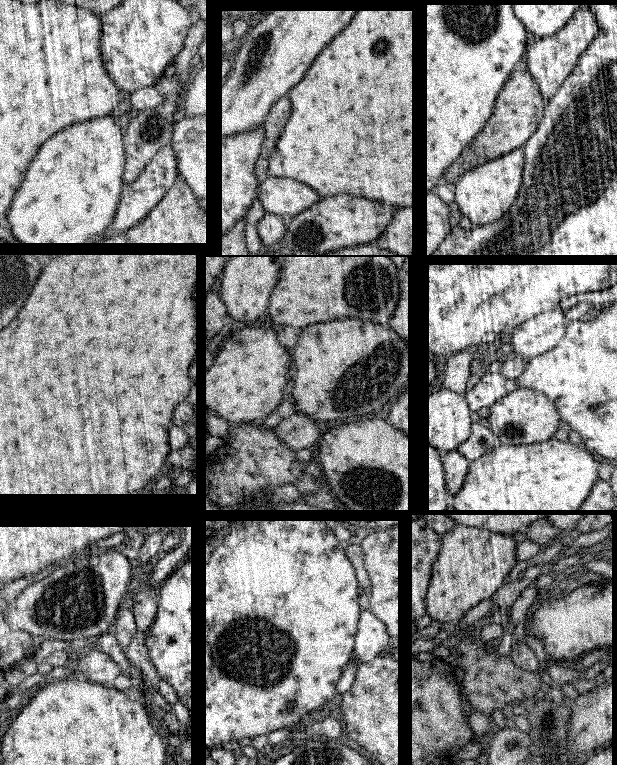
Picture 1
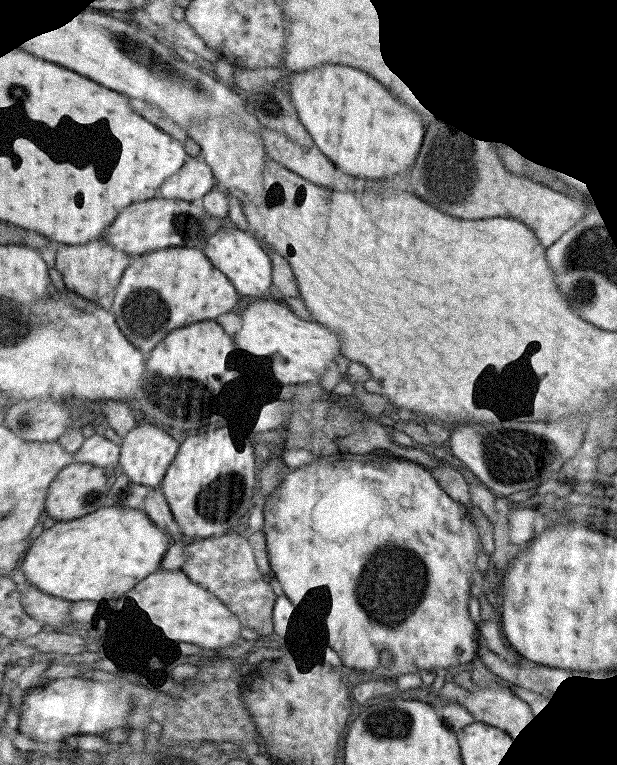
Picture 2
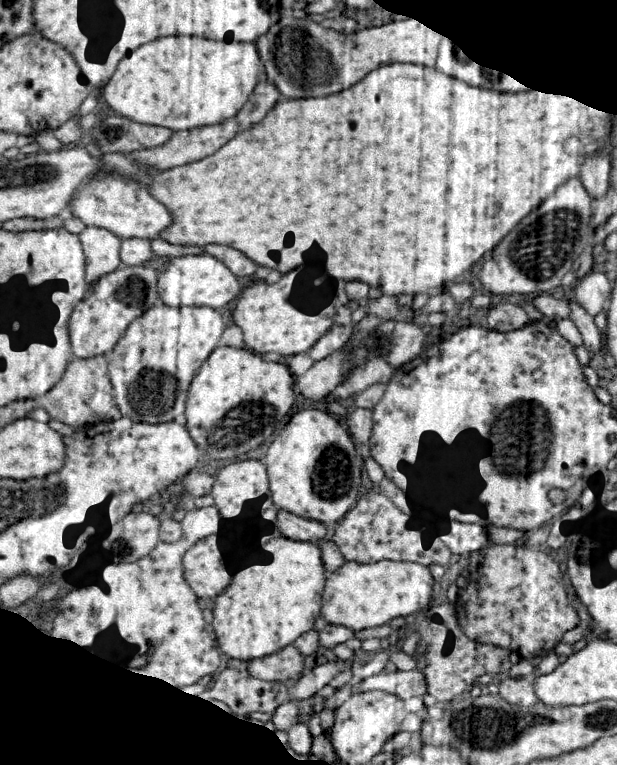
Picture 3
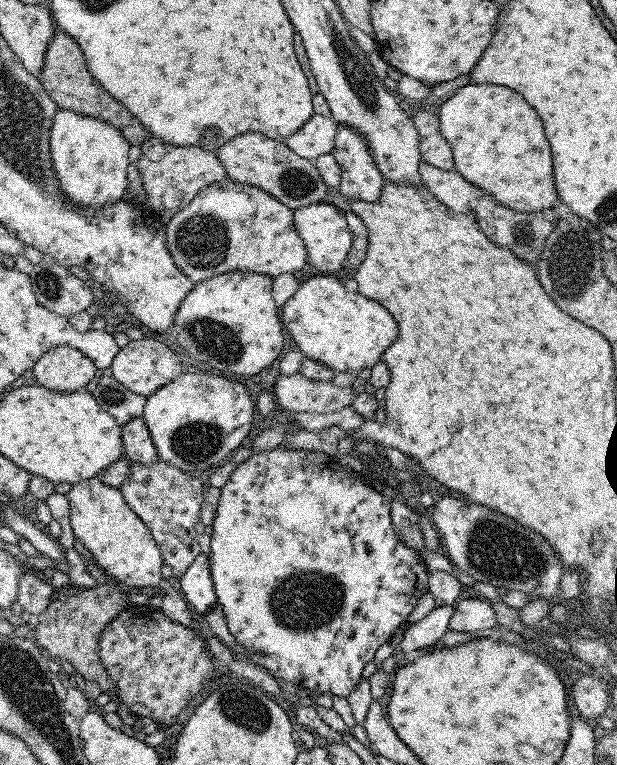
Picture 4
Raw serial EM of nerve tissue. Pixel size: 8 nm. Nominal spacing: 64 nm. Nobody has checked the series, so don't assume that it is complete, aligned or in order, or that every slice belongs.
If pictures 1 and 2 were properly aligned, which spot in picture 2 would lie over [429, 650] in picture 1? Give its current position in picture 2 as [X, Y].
[257, 662]

